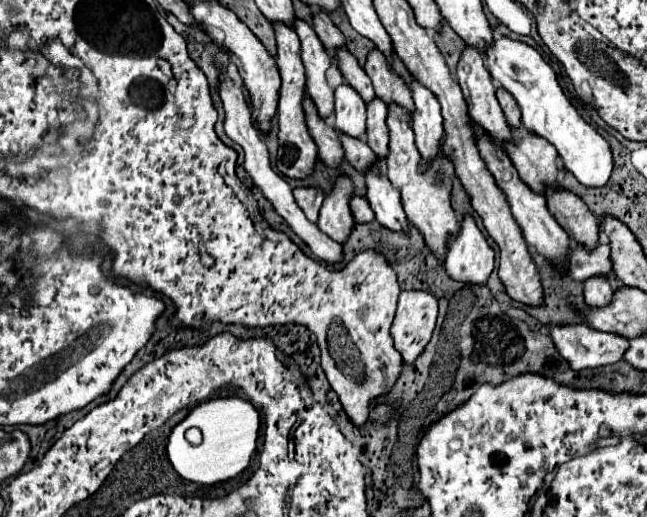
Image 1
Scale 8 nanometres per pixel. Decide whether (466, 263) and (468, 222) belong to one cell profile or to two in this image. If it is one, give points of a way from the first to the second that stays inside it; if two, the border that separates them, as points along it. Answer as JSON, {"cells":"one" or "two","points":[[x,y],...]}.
{"cells":"one","points":[[469,243]]}

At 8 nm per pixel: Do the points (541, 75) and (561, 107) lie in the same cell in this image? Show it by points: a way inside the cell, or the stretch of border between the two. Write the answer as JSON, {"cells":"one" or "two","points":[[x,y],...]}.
{"cells":"one","points":[[549,92]]}

